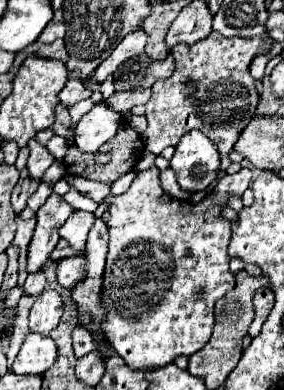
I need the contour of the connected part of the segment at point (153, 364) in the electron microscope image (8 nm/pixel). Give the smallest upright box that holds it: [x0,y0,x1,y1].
[101,166,251,368]

